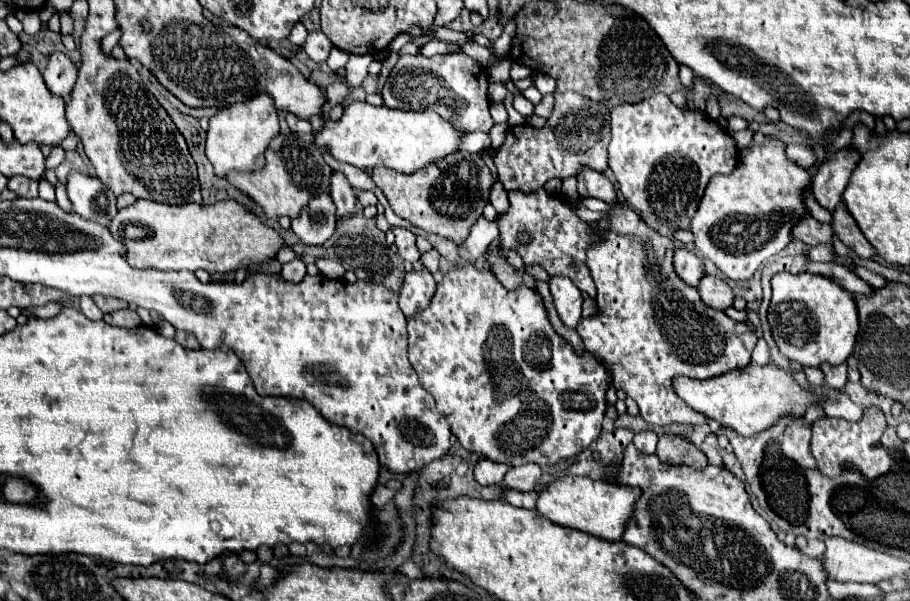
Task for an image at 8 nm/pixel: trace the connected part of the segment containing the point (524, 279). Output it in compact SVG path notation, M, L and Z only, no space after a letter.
M487 253L487 259L489 263L493 265L493 271L495 271L495 277L499 279L499 283L507 289L515 289L515 287L531 287L531 289L537 289L537 281L527 273L527 271L513 271L505 261L501 265L497 265L497 255L499 253Z

